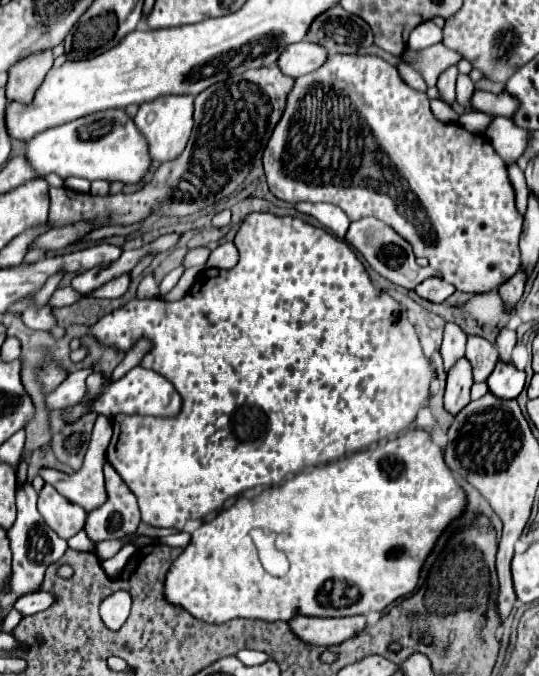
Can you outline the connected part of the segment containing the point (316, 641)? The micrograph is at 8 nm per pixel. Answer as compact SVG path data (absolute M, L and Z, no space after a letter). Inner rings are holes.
M293 616L289 620L291 632L295 632L305 644L331 648L357 636L367 626L365 616L351 618L317 618L317 616Z

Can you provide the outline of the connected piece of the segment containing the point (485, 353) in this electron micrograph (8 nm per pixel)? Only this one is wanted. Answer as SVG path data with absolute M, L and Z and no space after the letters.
M467 336L467 354L465 354L471 364L473 364L473 376L475 376L475 382L483 382L489 378L489 372L493 372L495 368L495 362L499 358L497 354L497 348L481 338L481 336Z

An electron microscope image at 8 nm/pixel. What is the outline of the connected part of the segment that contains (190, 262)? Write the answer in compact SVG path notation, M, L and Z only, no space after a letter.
M191 248L187 254L185 254L185 258L183 258L183 266L185 268L191 268L191 266L201 266L201 264L205 264L207 262L207 258L209 258L209 248Z

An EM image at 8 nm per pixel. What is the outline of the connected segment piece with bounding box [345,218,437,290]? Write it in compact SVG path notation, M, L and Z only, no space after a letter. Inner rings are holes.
M365 218L365 220L357 220L351 222L345 240L349 240L349 244L363 254L363 258L369 262L369 266L379 272L383 278L391 280L393 284L405 286L405 288L415 288L421 280L425 280L427 276L437 276L437 272L433 272L433 268L421 268L415 264L413 258L413 250L411 246L401 240L401 236L397 236L397 232L393 232L393 228L389 228L387 224L383 224L381 220L375 218Z

